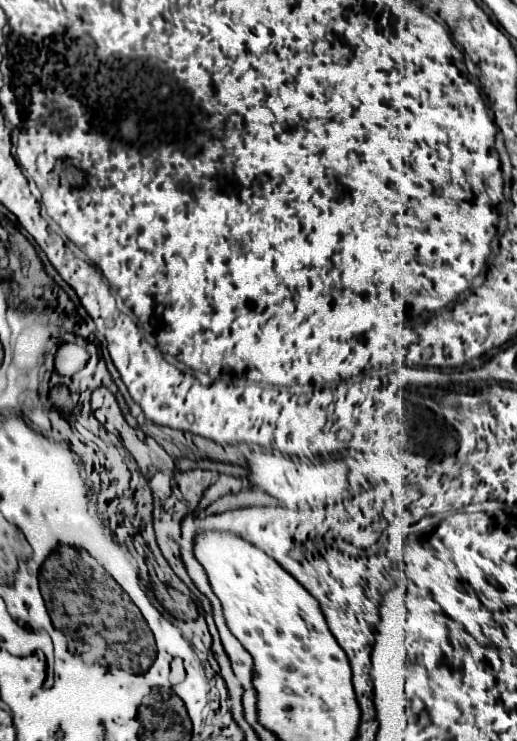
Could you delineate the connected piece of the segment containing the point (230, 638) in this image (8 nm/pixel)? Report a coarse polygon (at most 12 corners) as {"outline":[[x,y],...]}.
{"outline":[[210,599],[224,649],[242,687],[256,691],[254,659],[230,633],[222,605]]}

